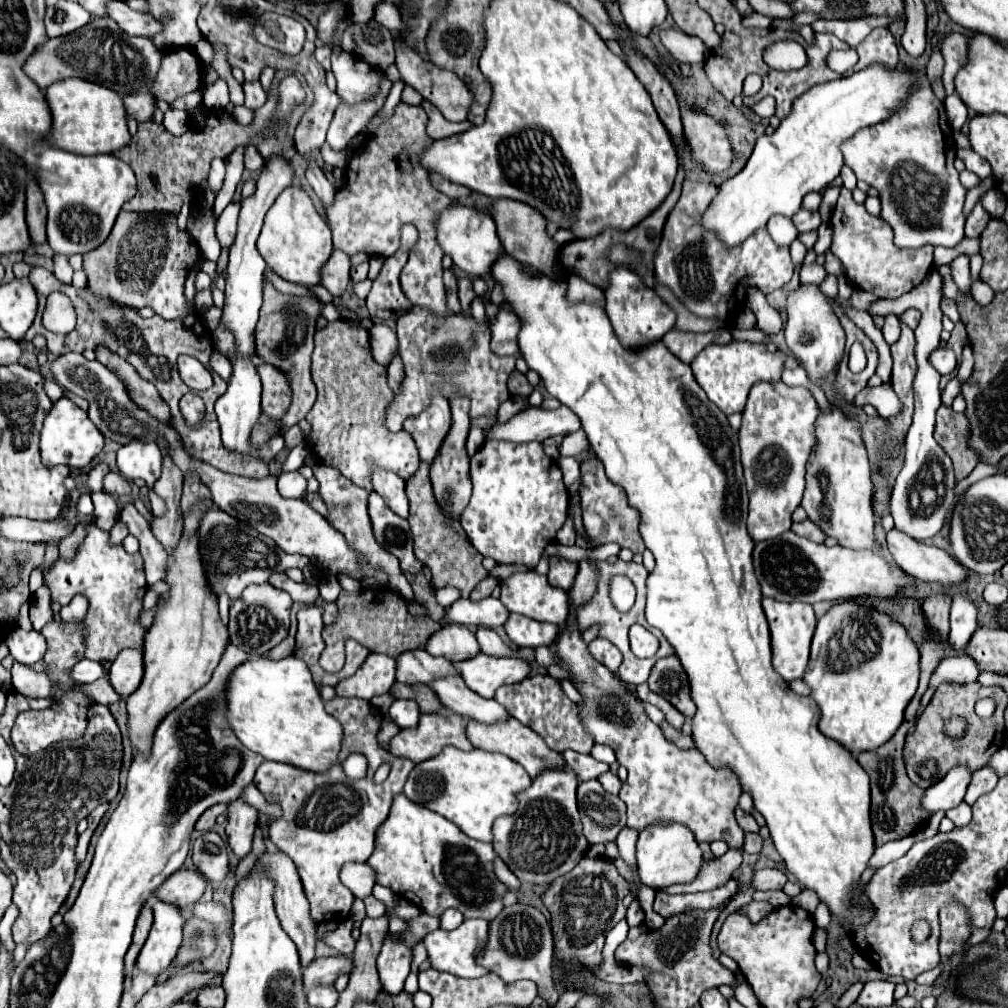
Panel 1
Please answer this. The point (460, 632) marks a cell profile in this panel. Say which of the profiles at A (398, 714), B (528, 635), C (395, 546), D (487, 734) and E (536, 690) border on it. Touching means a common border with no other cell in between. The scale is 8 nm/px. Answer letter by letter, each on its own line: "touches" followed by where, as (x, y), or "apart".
A: apart
B: apart
C: apart
D: apart
E: apart

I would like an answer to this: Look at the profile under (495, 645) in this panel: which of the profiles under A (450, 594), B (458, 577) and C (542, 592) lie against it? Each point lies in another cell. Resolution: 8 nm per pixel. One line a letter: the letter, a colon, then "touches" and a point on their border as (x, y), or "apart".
A: apart
B: apart
C: apart

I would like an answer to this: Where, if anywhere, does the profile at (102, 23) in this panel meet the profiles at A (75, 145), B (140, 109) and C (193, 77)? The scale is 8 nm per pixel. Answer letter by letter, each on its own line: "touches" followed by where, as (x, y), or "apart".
A: touches (86, 80)
B: touches (137, 92)
C: touches (157, 73)

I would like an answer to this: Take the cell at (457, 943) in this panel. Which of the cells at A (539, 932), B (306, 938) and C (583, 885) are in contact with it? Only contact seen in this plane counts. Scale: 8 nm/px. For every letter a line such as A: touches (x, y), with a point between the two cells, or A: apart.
A: touches (483, 949)
B: apart
C: apart

